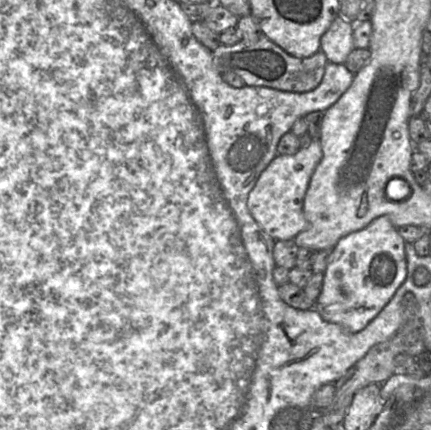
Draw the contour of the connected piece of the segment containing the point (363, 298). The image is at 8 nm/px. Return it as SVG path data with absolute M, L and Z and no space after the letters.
M388 216L342 237L332 248L322 290L314 309L330 323L356 333L364 329L389 303L407 277L406 241Z

